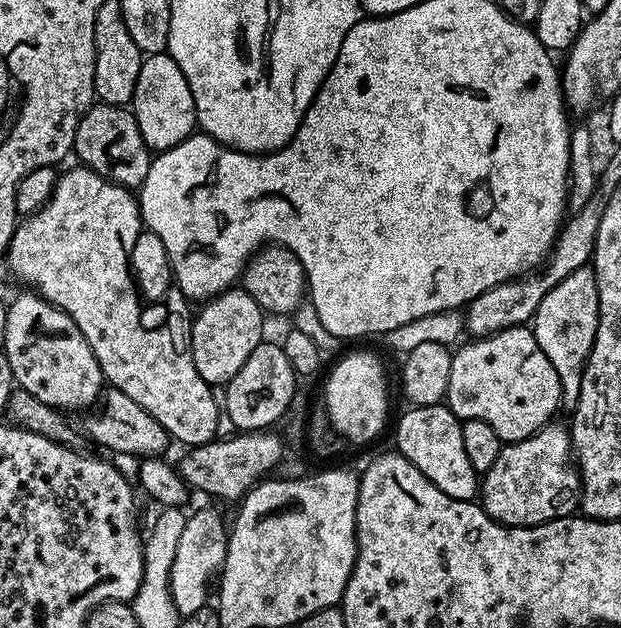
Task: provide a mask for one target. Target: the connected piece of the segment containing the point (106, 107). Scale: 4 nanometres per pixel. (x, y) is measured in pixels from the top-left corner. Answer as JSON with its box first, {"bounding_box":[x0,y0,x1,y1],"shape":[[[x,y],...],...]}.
{"bounding_box":[74,103,153,190],"shape":[[[92,103],[86,114],[79,117],[75,135],[74,155],[79,155],[78,163],[92,168],[98,176],[113,184],[120,184],[128,190],[138,190],[149,174],[153,152],[141,136],[138,120],[130,107],[118,104]]]}

